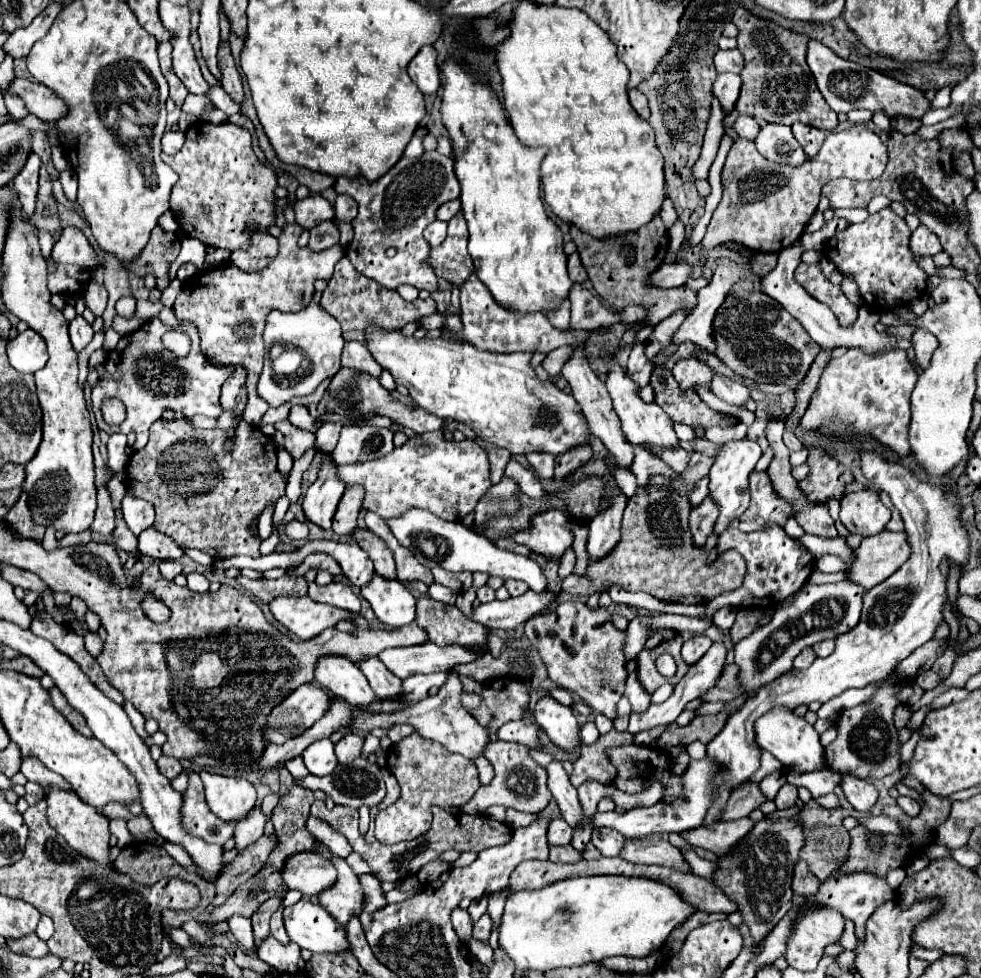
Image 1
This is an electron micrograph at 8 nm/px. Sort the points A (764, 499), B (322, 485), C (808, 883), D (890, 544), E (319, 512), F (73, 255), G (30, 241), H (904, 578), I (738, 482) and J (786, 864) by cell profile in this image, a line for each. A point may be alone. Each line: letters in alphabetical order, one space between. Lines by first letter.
A
B E
C
D
F
G
H
I
J

